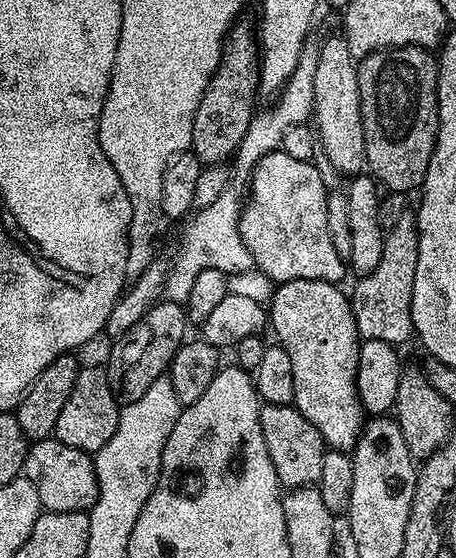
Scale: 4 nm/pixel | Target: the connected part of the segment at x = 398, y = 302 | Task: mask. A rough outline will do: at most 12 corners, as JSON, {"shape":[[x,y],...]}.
{"shape":[[417,217],[385,232],[383,258],[351,291],[357,335],[414,335]]}

